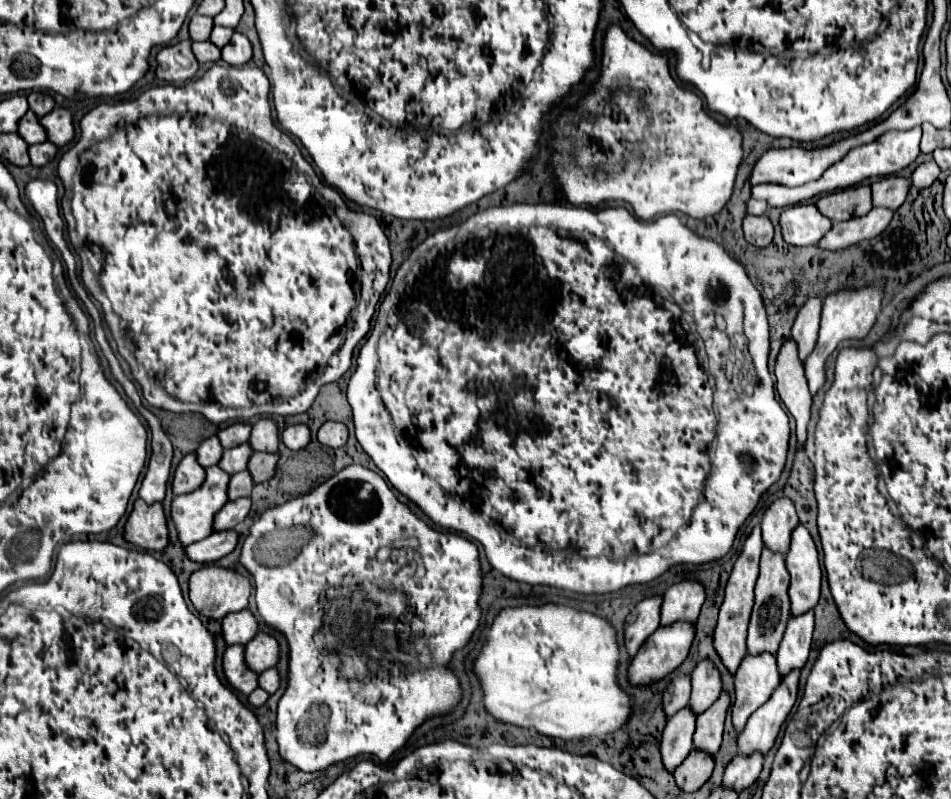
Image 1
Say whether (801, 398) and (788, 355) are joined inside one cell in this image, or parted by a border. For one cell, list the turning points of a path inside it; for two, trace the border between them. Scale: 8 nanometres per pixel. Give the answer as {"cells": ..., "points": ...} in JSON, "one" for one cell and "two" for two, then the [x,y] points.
{"cells":"one","points":[[798,377]]}

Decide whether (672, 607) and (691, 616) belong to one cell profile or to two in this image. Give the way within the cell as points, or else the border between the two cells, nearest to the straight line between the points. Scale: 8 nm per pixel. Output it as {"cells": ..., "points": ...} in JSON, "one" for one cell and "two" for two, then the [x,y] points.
{"cells":"one","points":[[679,611]]}

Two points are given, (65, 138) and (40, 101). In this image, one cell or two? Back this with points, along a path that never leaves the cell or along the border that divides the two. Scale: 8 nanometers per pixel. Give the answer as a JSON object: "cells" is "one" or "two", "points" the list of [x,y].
{"cells":"two","points":[[40,119],[43,116],[49,114],[49,112],[52,112],[56,108],[56,105]]}

